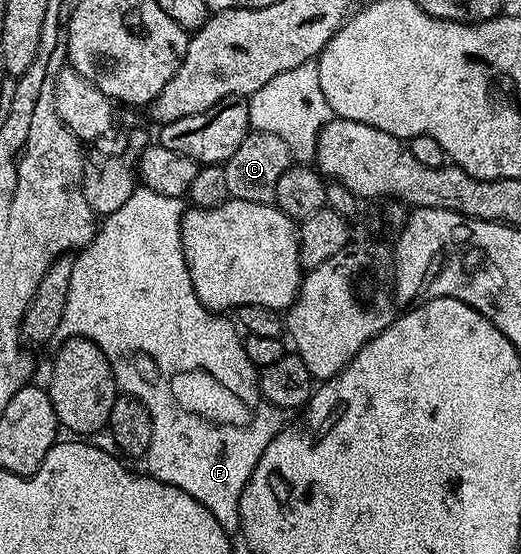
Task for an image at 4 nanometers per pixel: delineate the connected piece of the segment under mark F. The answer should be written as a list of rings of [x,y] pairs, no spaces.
[[[144,186],[134,187],[131,198],[115,210],[115,214],[104,217],[100,221],[96,236],[85,248],[76,253],[71,270],[71,286],[67,290],[67,306],[63,306],[63,318],[57,327],[57,336],[62,341],[80,338],[90,340],[107,358],[107,362],[113,371],[113,377],[117,379],[118,389],[126,396],[134,396],[136,400],[141,400],[143,406],[151,414],[151,446],[143,457],[148,475],[154,476],[159,482],[175,486],[183,490],[199,501],[223,526],[226,532],[233,534],[241,527],[239,518],[239,498],[259,462],[263,458],[263,450],[274,438],[285,429],[287,423],[287,412],[284,408],[277,408],[274,404],[269,404],[261,396],[261,390],[257,386],[258,369],[247,358],[245,341],[238,325],[225,314],[212,312],[209,308],[199,302],[195,294],[195,286],[191,286],[191,274],[187,270],[187,262],[183,254],[183,242],[181,241],[181,218],[187,211],[187,204],[182,197],[168,196],[167,194],[155,194],[155,190]]]

